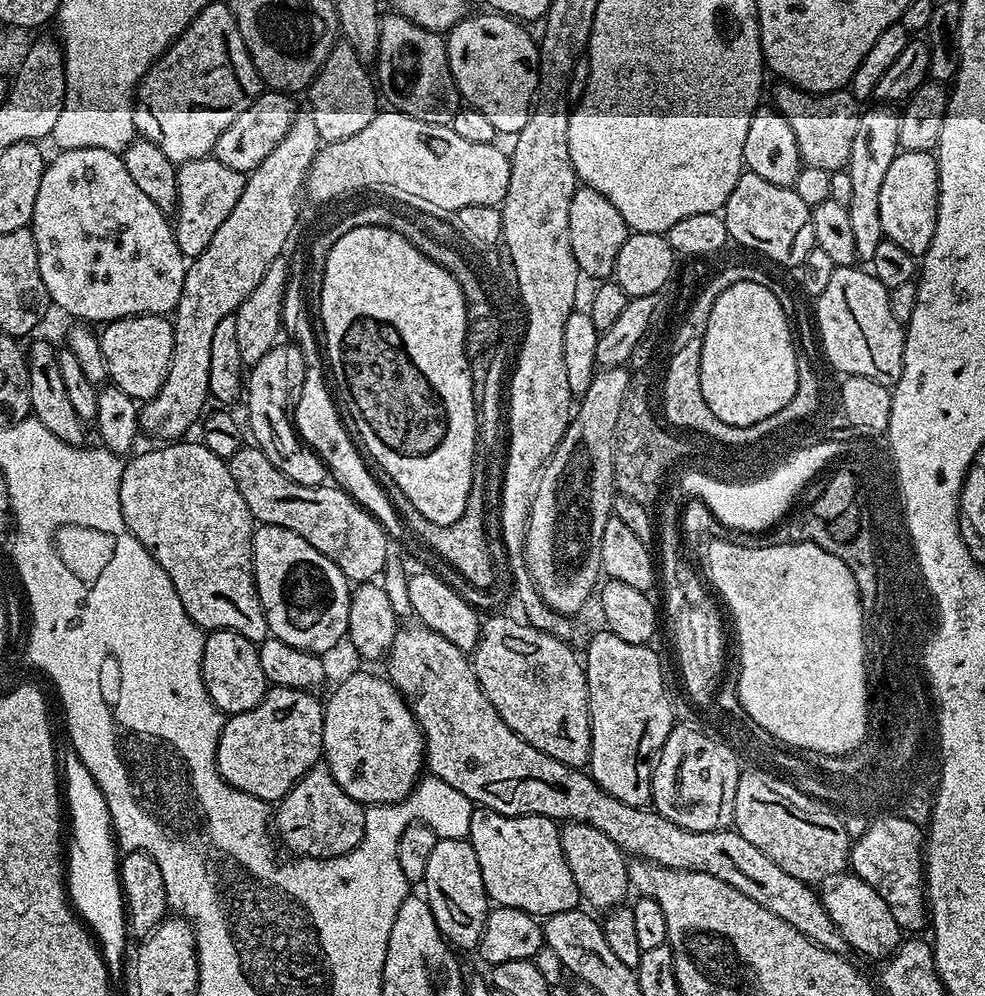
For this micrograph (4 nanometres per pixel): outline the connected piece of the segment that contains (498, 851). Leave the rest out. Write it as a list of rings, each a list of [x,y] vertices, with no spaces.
[[[477,807],[470,818],[467,841],[478,854],[482,882],[493,905],[547,918],[571,912],[581,903],[579,888],[563,854],[557,821],[545,816],[503,816]]]

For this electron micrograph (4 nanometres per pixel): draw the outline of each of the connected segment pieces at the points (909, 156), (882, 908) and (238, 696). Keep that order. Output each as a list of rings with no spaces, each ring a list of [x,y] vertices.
[[[897,152],[878,194],[878,218],[882,218],[884,239],[902,246],[912,256],[923,258],[932,244],[938,218],[938,166],[932,152]]]
[[[854,874],[837,875],[829,879],[823,888],[824,909],[830,914],[834,926],[838,926],[842,938],[846,938],[849,949],[853,953],[861,952],[862,955],[876,960],[875,962],[891,956],[892,951],[900,945],[902,930],[898,922],[894,922],[894,914],[890,914],[890,906],[882,902],[878,890],[874,890]]]
[[[209,631],[204,638],[202,678],[206,694],[214,706],[225,714],[254,710],[270,687],[266,674],[262,674],[260,649],[237,632]]]

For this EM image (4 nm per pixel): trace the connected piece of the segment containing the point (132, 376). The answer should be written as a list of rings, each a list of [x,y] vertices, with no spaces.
[[[127,316],[103,325],[99,333],[100,349],[106,358],[108,380],[130,394],[137,402],[147,402],[160,393],[168,368],[172,365],[172,349],[176,333],[171,319],[163,316]]]

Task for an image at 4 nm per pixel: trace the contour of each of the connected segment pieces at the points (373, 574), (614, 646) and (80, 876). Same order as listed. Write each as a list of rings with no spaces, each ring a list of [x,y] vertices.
[[[242,446],[227,457],[226,463],[253,521],[294,530],[294,534],[306,538],[314,550],[330,558],[350,582],[372,582],[381,575],[390,559],[390,537],[384,527],[343,488],[328,482],[302,486],[286,478],[286,474],[282,474],[282,470],[278,470],[274,462],[270,462],[270,458],[255,446]]]
[[[607,630],[593,634],[588,657],[584,656],[582,663],[588,680],[589,726],[592,728],[587,771],[594,783],[606,794],[618,798],[618,802],[635,808],[645,807],[652,798],[652,765],[674,727],[672,704],[664,689],[664,668],[652,646],[622,642],[618,634]]]
[[[71,746],[65,747],[62,752],[62,796],[66,801],[66,820],[72,823],[72,841],[66,844],[66,883],[70,903],[77,916],[90,929],[99,949],[100,955],[108,966],[109,977],[116,975],[124,968],[124,947],[130,941],[130,932],[126,927],[126,905],[124,894],[120,886],[120,870],[118,867],[118,845],[114,839],[110,810],[106,806],[106,798],[94,782],[90,770],[78,758],[78,754]]]

